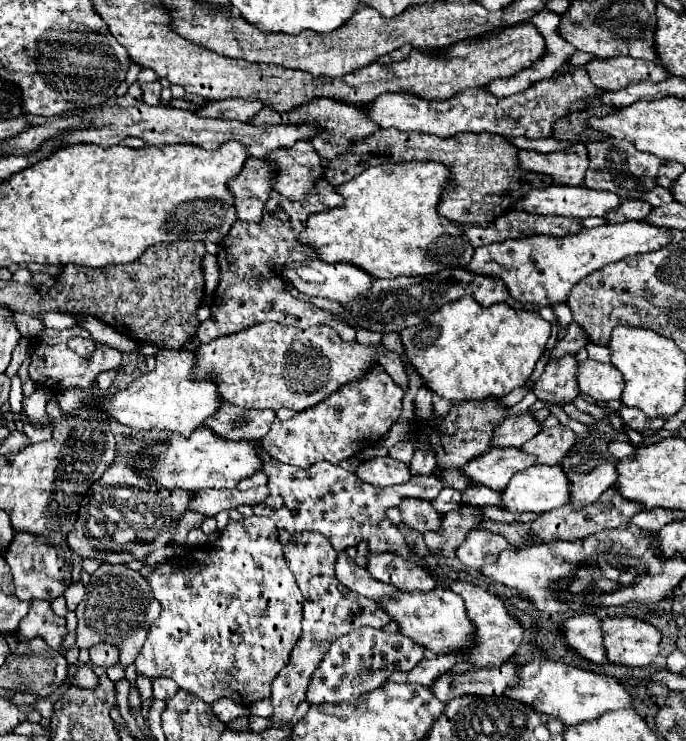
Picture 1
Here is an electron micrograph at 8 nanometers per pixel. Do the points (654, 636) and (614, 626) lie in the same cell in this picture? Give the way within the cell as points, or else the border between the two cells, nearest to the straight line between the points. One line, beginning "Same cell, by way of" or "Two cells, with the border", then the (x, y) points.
Same cell, by way of (634, 634)

